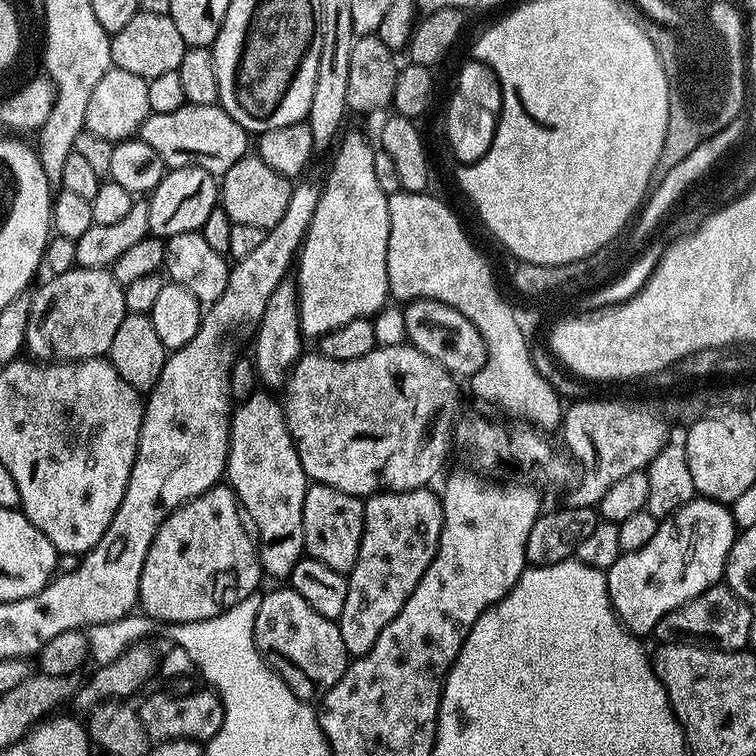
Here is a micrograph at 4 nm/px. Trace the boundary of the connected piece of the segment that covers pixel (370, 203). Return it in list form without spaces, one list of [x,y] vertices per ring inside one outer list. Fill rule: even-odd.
[[[360,132],[346,136],[339,141],[340,149],[339,144],[335,149],[336,158],[328,172],[328,181],[323,181],[318,210],[314,210],[310,230],[300,245],[298,269],[294,274],[300,293],[300,331],[308,338],[325,336],[346,326],[346,322],[371,318],[390,300],[386,274],[386,250],[390,238],[389,195],[383,192],[382,186],[378,186],[378,174],[374,174],[377,149]]]

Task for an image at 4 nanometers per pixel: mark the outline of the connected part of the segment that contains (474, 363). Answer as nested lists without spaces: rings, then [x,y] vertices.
[[[422,298],[421,300],[410,300],[403,305],[404,317],[406,318],[407,343],[413,348],[422,350],[426,358],[434,358],[438,366],[442,366],[453,377],[471,378],[482,370],[488,355],[486,354],[486,342],[482,334],[478,334],[478,326],[470,322],[454,306],[446,306],[437,300]]]

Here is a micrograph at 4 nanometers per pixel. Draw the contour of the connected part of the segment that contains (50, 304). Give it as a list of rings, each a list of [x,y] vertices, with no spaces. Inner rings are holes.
[[[71,268],[66,274],[49,275],[32,297],[30,322],[24,346],[37,362],[67,362],[107,357],[114,333],[126,314],[123,287],[106,268]]]

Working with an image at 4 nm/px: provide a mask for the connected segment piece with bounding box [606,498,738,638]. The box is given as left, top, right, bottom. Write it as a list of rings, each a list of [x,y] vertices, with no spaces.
[[[694,498],[667,520],[660,521],[658,534],[654,534],[654,538],[650,538],[650,542],[646,542],[642,550],[621,552],[618,562],[606,569],[608,597],[620,623],[637,638],[644,638],[647,632],[648,635],[655,633],[658,622],[666,614],[670,614],[670,610],[690,602],[713,584],[721,583],[724,567],[737,535],[738,529],[731,507],[716,500]]]

